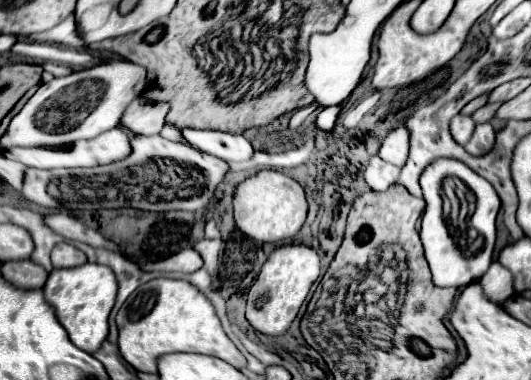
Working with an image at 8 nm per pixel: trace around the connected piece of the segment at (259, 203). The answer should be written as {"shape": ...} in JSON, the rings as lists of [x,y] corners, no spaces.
{"shape":[[[262,169],[256,175],[238,183],[232,205],[234,205],[236,227],[250,239],[264,241],[264,243],[292,239],[304,225],[308,213],[306,193],[302,185],[296,183],[292,177],[274,169]]]}

